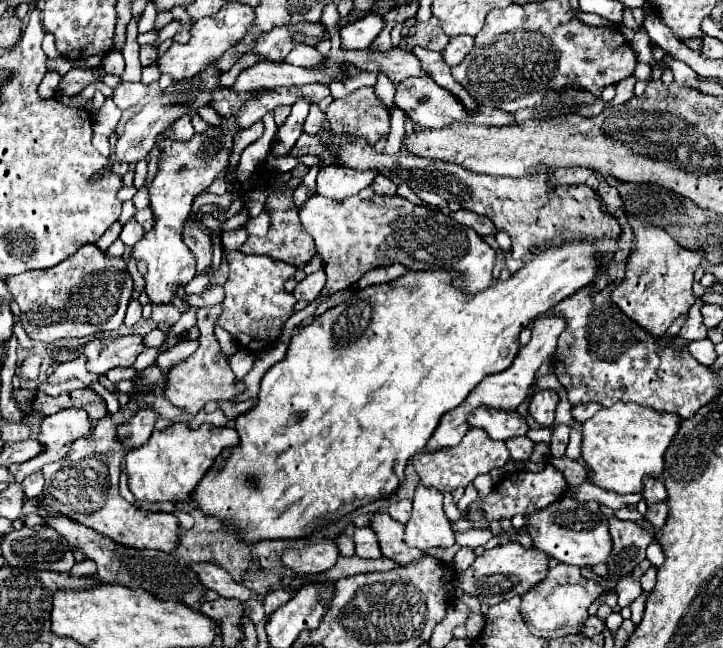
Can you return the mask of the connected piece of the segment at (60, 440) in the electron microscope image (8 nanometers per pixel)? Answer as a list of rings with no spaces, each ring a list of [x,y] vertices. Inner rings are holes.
[[[62,410],[52,416],[46,416],[42,420],[42,430],[38,434],[38,440],[44,440],[44,444],[48,444],[48,452],[42,452],[40,456],[36,456],[36,460],[30,460],[28,464],[14,464],[12,468],[8,468],[14,474],[16,484],[22,484],[22,480],[28,474],[42,470],[44,464],[64,458],[72,442],[90,436],[92,428],[94,424],[90,422],[84,410]]]

